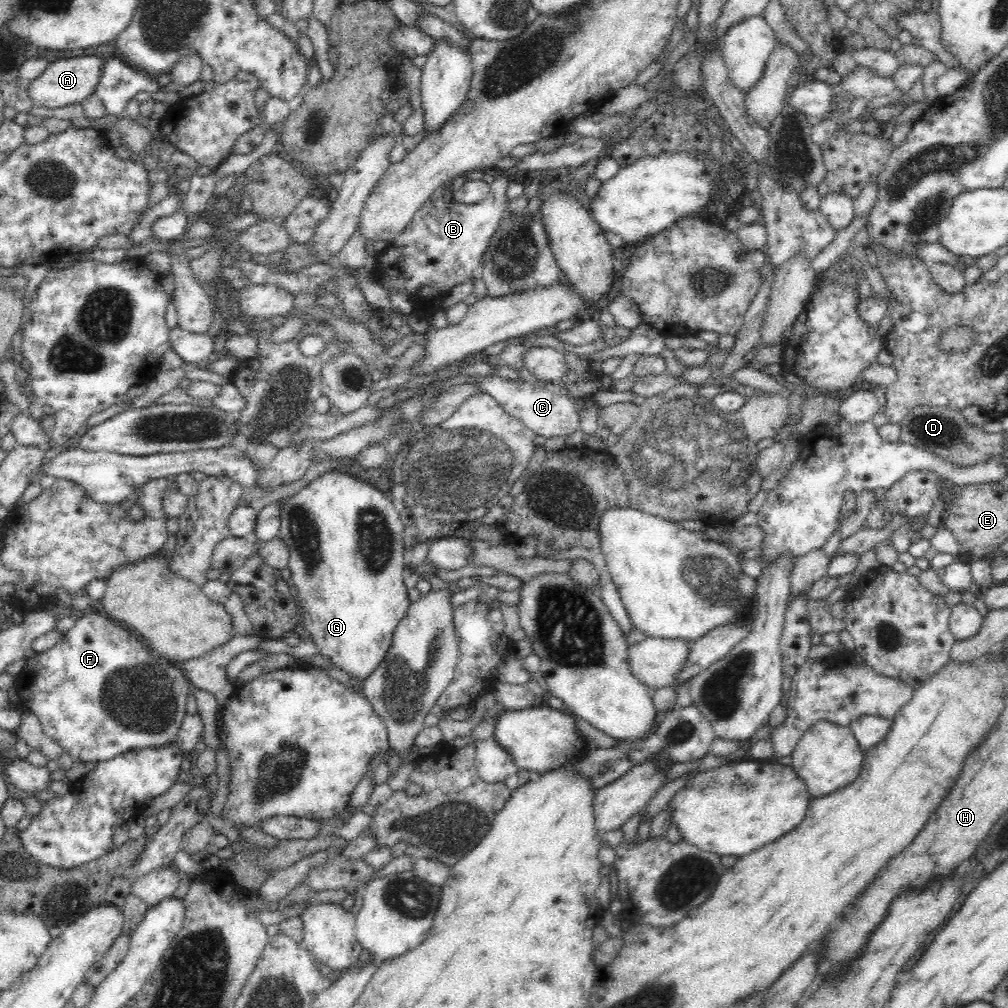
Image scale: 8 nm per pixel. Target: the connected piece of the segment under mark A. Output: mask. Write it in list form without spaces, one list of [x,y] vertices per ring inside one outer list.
[[[95,55],[60,58],[56,62],[50,62],[38,78],[30,80],[28,96],[32,99],[33,105],[44,108],[62,108],[69,104],[81,103],[94,92],[100,78],[100,70],[102,70],[102,58]]]

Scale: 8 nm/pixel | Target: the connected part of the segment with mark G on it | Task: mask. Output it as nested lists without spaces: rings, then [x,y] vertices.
[[[329,469],[276,505],[280,507],[278,538],[288,549],[290,581],[298,588],[300,627],[311,632],[322,656],[328,656],[352,678],[365,680],[384,658],[392,644],[392,632],[411,604],[404,585],[403,522],[386,486],[375,488],[357,476]]]

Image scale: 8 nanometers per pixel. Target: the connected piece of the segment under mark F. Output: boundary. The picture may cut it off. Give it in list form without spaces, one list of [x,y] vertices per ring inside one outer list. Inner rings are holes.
[[[85,610],[84,617],[52,648],[27,659],[25,667],[16,675],[15,687],[21,698],[16,705],[36,714],[44,734],[56,741],[62,752],[70,754],[75,762],[99,763],[128,751],[176,743],[180,725],[187,715],[188,686],[180,665],[158,658],[121,624]]]

